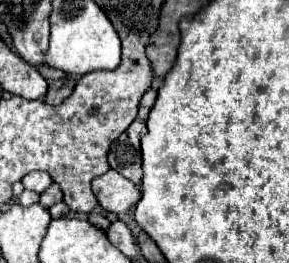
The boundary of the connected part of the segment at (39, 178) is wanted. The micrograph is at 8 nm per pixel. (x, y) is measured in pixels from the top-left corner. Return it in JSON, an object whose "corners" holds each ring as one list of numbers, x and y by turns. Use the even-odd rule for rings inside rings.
{"corners":[[31,171,29,175,23,177,21,183,23,183,25,189,29,189,29,191,43,193,43,191,53,183,53,179,49,177,49,173,43,173,43,171]]}

